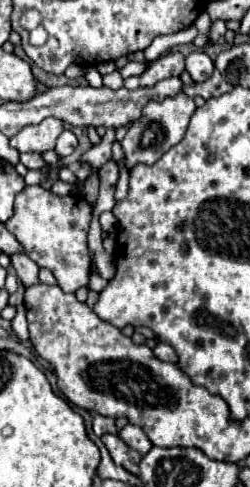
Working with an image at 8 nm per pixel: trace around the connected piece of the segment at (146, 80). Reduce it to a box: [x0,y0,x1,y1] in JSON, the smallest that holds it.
[125,52,185,88]

